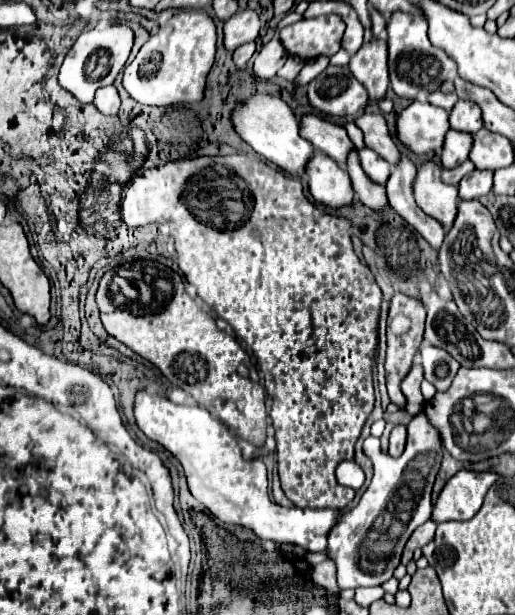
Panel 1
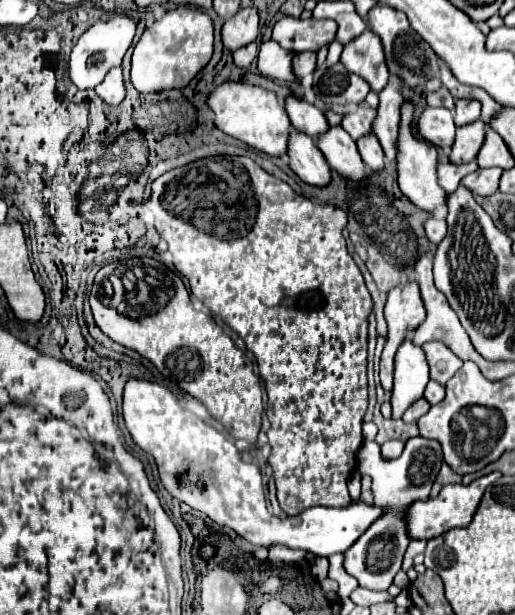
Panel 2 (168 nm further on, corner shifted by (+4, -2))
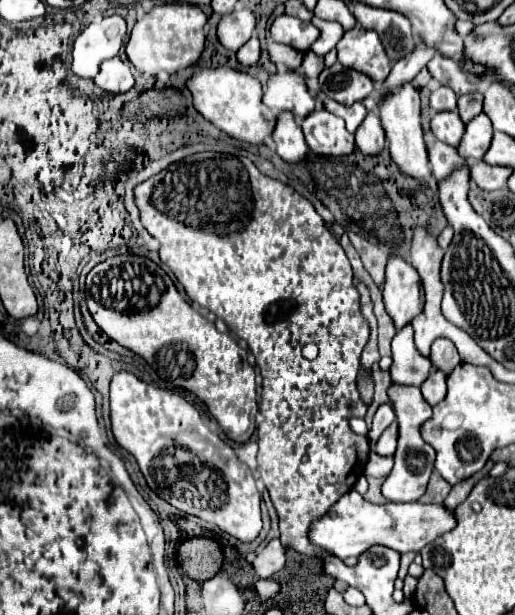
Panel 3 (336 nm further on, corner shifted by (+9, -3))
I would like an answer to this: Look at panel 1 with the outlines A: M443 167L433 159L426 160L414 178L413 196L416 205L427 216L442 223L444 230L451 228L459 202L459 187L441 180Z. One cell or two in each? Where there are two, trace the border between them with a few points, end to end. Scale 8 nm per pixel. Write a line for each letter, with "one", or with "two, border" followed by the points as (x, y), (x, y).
A: one

